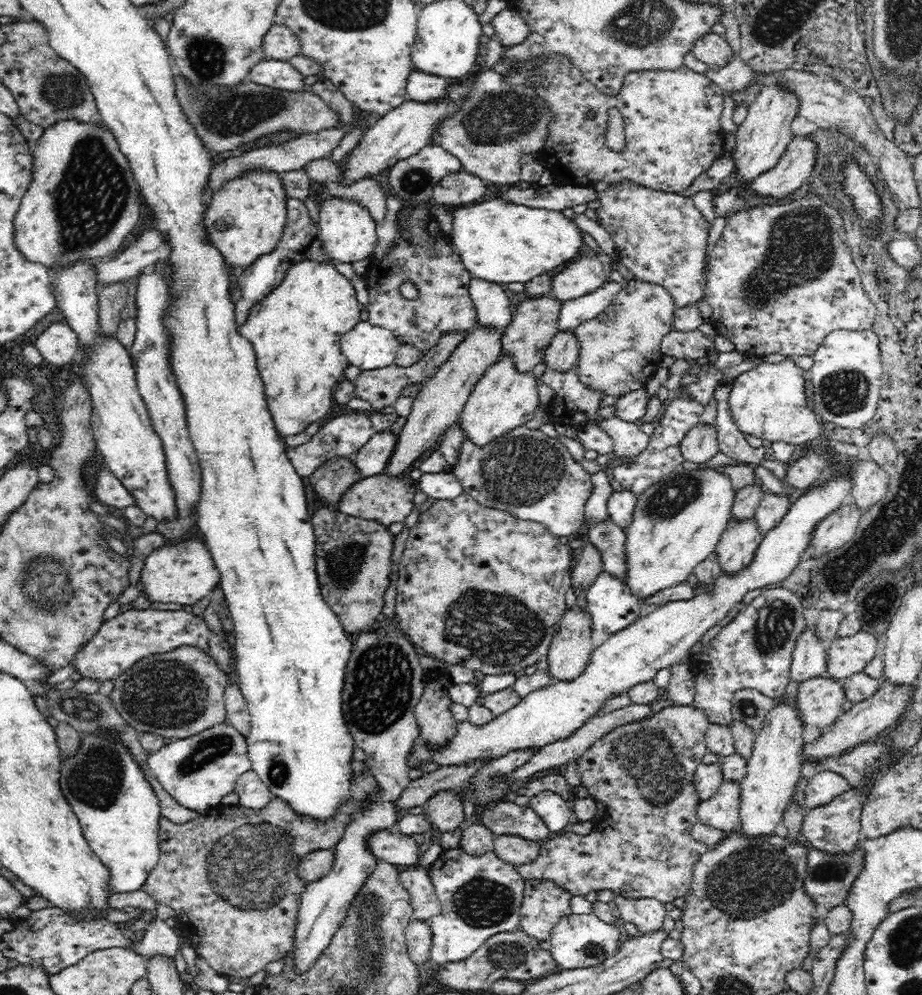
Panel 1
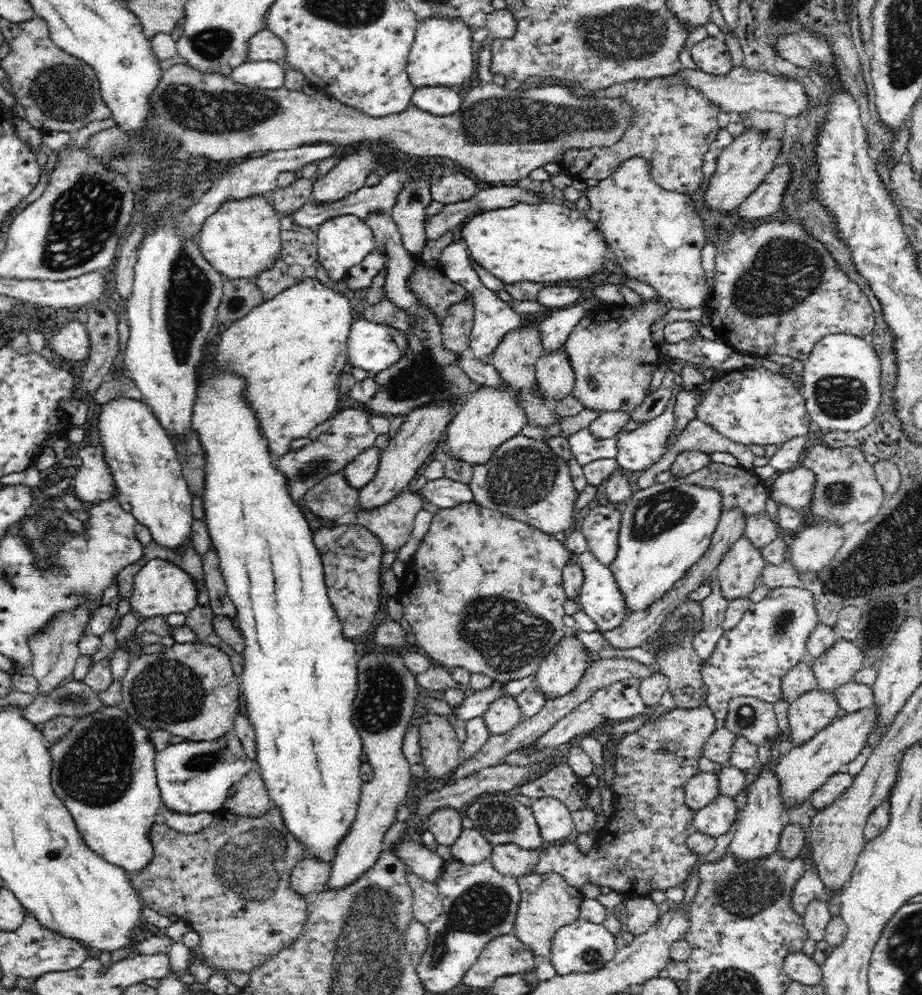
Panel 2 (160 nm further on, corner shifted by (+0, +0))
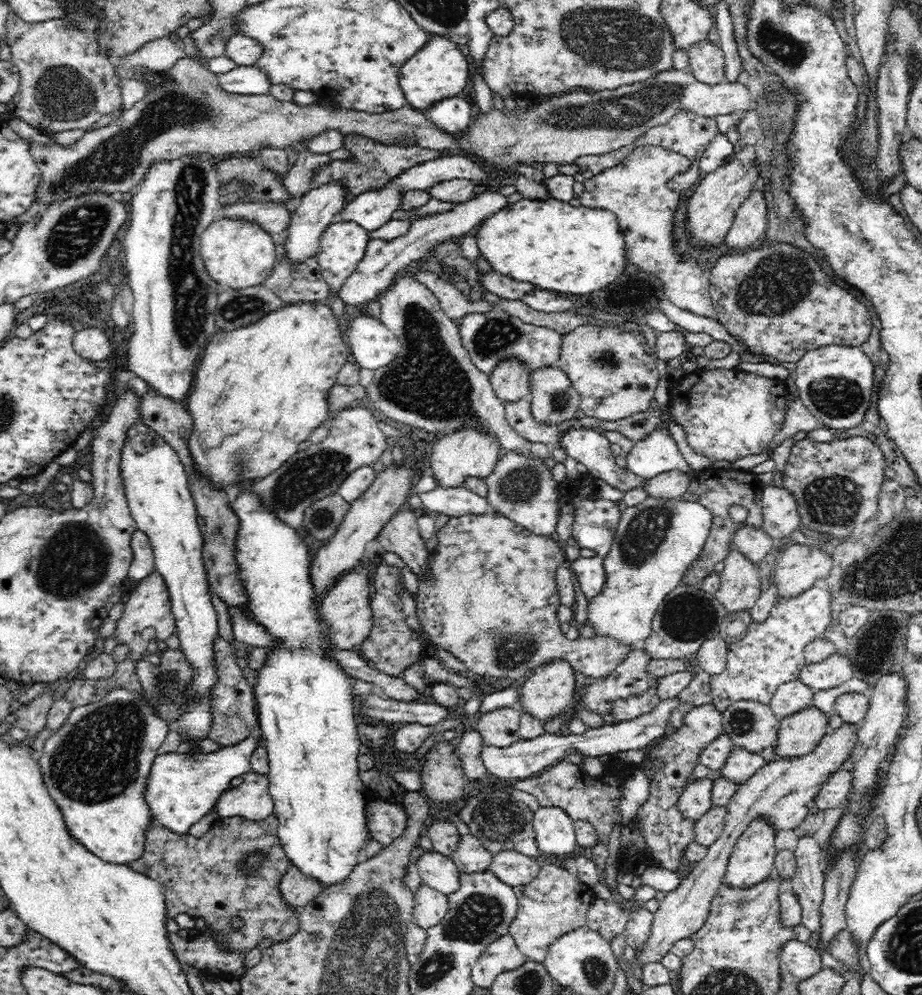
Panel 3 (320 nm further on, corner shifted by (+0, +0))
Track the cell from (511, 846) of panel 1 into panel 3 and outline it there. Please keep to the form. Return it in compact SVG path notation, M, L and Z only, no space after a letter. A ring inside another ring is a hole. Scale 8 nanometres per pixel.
M500 850L493 855L489 870L514 887L528 884L538 874L542 865L541 858L526 856L515 850Z

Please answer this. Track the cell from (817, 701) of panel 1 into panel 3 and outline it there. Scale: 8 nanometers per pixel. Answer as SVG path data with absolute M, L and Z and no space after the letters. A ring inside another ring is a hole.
M808 706L780 720L775 744L779 759L802 757L816 748L826 732L828 717L817 706Z

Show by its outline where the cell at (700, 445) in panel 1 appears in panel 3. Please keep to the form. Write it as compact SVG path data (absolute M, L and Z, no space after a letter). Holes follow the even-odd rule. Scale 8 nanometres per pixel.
M672 470L672 472L658 474L654 478L645 479L641 487L646 490L648 497L662 497L664 500L668 500L669 497L682 497L689 486L692 475L694 473Z

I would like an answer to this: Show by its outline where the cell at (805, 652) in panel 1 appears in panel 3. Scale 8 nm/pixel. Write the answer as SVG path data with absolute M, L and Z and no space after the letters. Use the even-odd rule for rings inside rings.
M796 678L796 680L782 684L776 690L769 706L781 720L790 713L812 706L812 702L814 702L814 692L804 685L802 680Z

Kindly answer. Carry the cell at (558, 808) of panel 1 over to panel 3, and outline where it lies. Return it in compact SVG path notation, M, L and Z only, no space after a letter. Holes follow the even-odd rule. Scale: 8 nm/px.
M540 806L533 812L533 829L541 859L571 857L580 852L573 820L562 808Z

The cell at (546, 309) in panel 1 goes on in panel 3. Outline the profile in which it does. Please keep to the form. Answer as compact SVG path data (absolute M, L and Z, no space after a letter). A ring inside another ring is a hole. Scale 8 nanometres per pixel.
M506 358L489 375L499 399L504 402L518 402L530 396L531 373L525 362Z

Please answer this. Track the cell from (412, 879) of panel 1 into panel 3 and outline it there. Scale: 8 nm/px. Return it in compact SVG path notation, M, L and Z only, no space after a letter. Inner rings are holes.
M420 884L414 893L415 906L413 921L424 929L436 925L445 917L449 910L449 900L445 894Z

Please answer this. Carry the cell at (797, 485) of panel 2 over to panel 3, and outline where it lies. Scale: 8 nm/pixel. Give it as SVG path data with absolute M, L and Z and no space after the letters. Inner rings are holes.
M765 486L762 500L763 523L760 527L765 529L770 538L779 541L790 536L797 528L802 529L796 499L783 486Z

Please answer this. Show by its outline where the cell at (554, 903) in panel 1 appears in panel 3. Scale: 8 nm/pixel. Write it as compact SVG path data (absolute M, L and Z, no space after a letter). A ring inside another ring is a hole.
M543 863L538 874L528 884L513 888L519 908L510 923L509 933L527 958L539 963L545 960L549 946L557 937L587 924L586 914L595 899L592 888L580 881L575 871L564 870L564 867L554 863Z

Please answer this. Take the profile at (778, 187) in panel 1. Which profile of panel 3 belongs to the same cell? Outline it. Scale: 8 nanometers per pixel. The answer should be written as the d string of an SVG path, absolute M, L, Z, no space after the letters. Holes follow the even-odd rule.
M752 191L737 211L725 243L734 251L742 251L760 242L767 230L767 209L763 192Z

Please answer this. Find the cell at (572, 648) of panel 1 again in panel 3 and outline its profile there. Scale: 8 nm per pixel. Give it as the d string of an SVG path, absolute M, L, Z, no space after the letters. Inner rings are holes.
M565 658L556 661L545 662L534 669L532 674L520 690L520 700L517 705L520 713L529 714L532 718L540 722L548 722L562 714L564 710L575 704L574 691L576 691L576 681L574 680L575 670L572 669L571 662Z

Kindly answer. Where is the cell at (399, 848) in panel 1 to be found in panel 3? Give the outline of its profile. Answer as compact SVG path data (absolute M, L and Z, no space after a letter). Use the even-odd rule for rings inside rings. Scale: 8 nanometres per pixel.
M426 851L418 858L415 866L423 884L445 895L456 892L457 877L461 872L451 857L439 852Z

